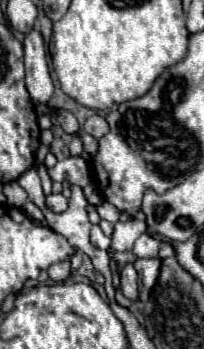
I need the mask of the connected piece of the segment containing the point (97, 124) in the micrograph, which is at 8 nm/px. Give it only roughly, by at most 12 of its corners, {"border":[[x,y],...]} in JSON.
{"border":[[102,116],[86,118],[82,130],[102,138],[108,124]]}

